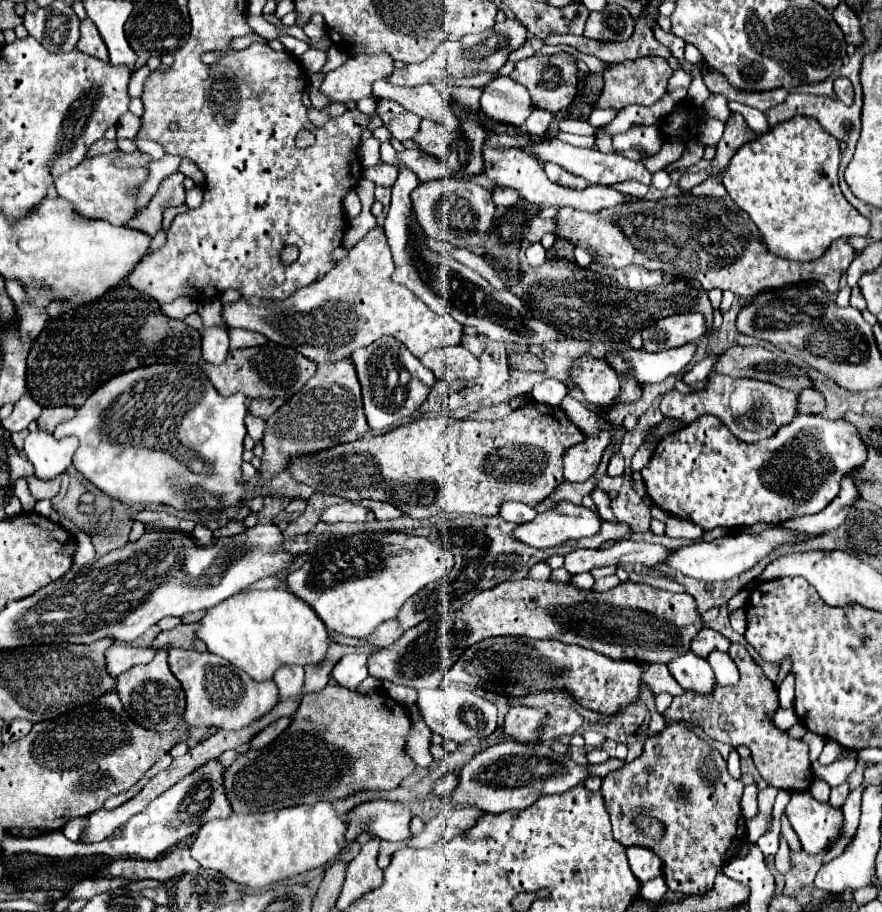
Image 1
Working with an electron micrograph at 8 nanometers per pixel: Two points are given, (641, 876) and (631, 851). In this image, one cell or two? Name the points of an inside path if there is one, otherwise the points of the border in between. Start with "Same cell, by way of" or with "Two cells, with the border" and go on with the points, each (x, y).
Same cell, by way of (640, 874)

